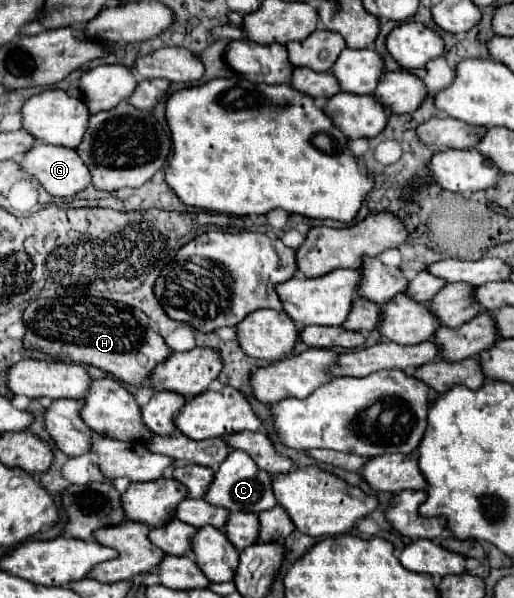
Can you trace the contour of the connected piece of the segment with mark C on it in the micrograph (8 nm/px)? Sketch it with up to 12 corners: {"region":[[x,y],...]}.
{"region":[[236,449],[204,499],[262,513],[278,505],[272,475]]}

